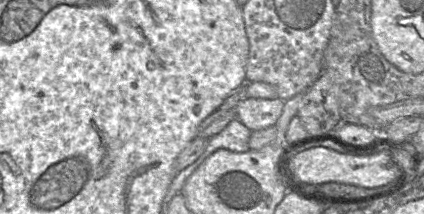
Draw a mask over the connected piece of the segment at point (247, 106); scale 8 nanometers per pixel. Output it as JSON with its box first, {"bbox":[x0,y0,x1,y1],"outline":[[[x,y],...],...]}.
{"bbox":[236,98,284,131],"outline":[[[244,98],[236,106],[236,118],[251,131],[262,130],[276,124],[282,114],[284,103],[280,98]]]}

